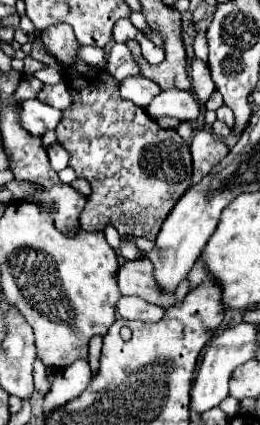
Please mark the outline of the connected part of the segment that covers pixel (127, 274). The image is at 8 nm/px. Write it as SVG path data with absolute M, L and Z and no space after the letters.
M148 258L126 262L118 270L118 286L124 296L140 296L146 302L158 304L162 308L174 306L178 300L174 294L166 294L156 278L154 278L154 266Z

